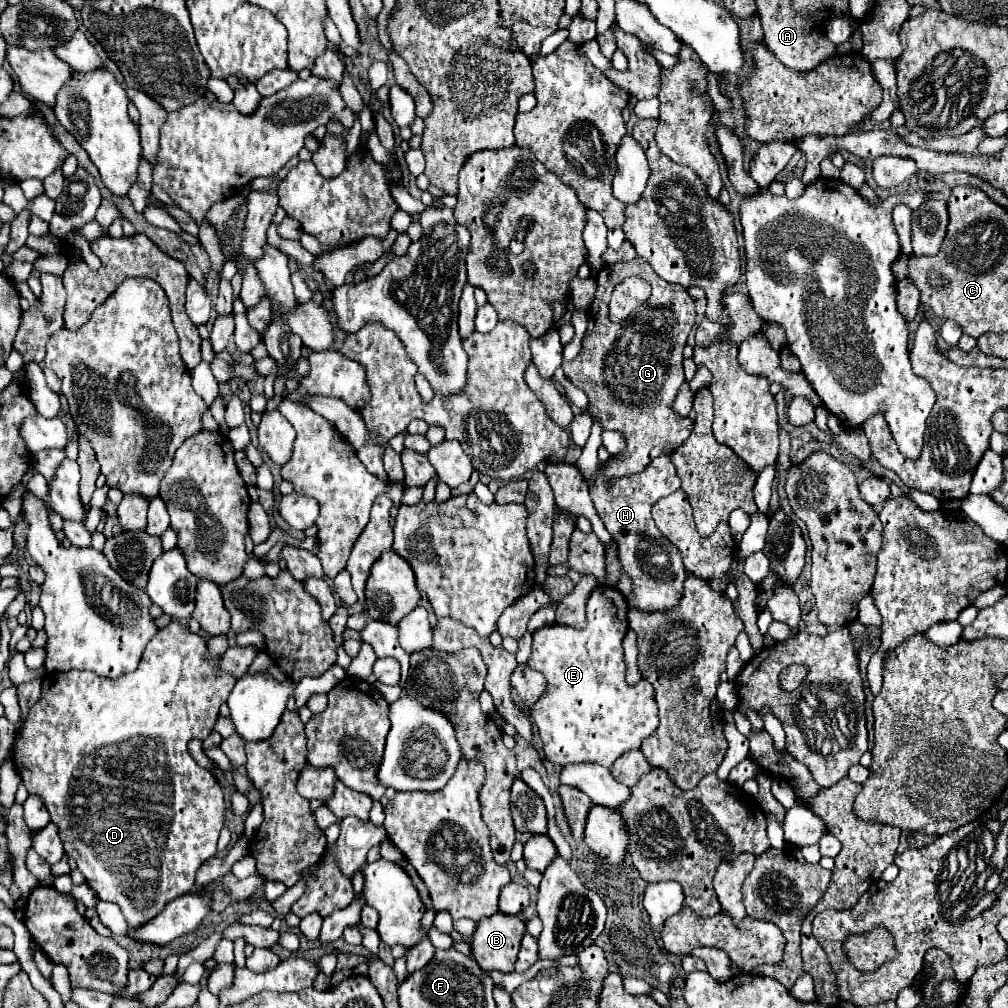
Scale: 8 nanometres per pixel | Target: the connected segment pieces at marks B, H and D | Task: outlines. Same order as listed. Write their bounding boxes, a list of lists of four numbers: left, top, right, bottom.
[[469,912,525,972],[591,456,687,612],[11,622,237,926]]

